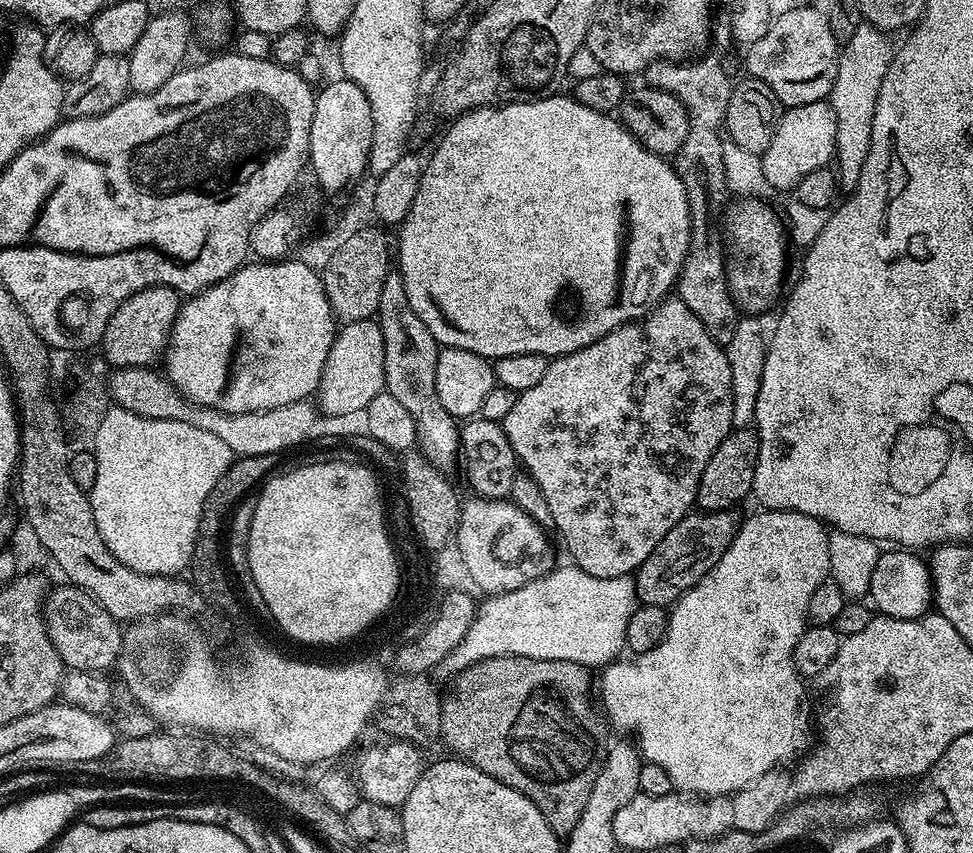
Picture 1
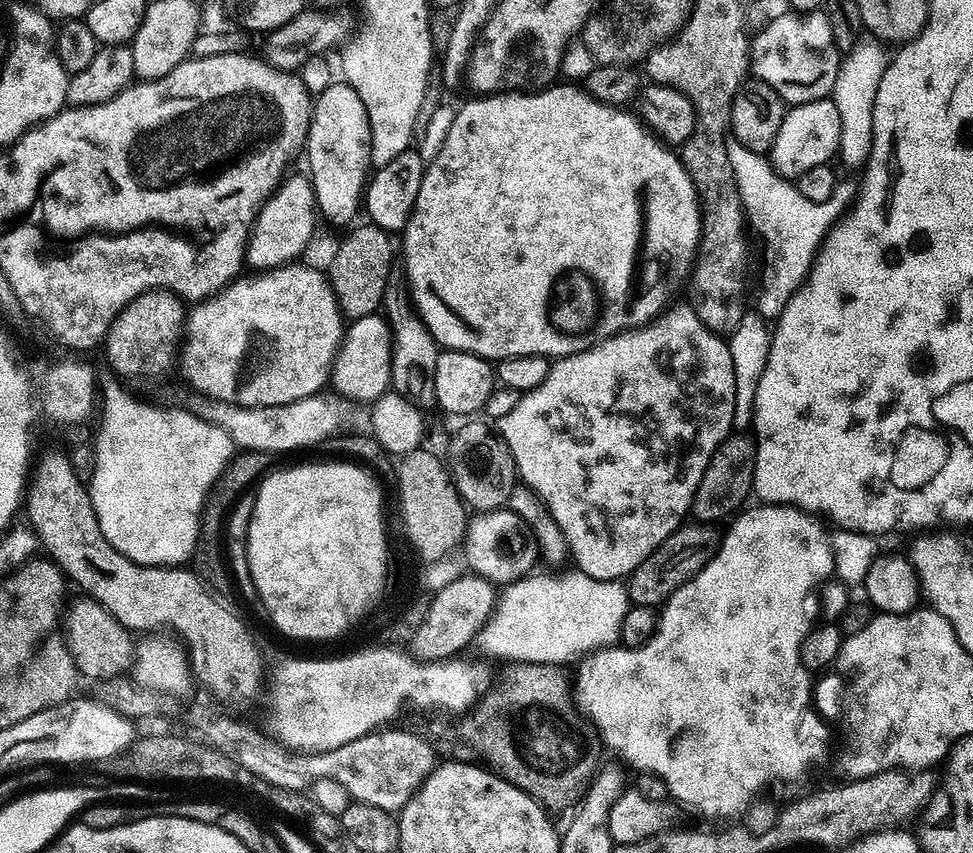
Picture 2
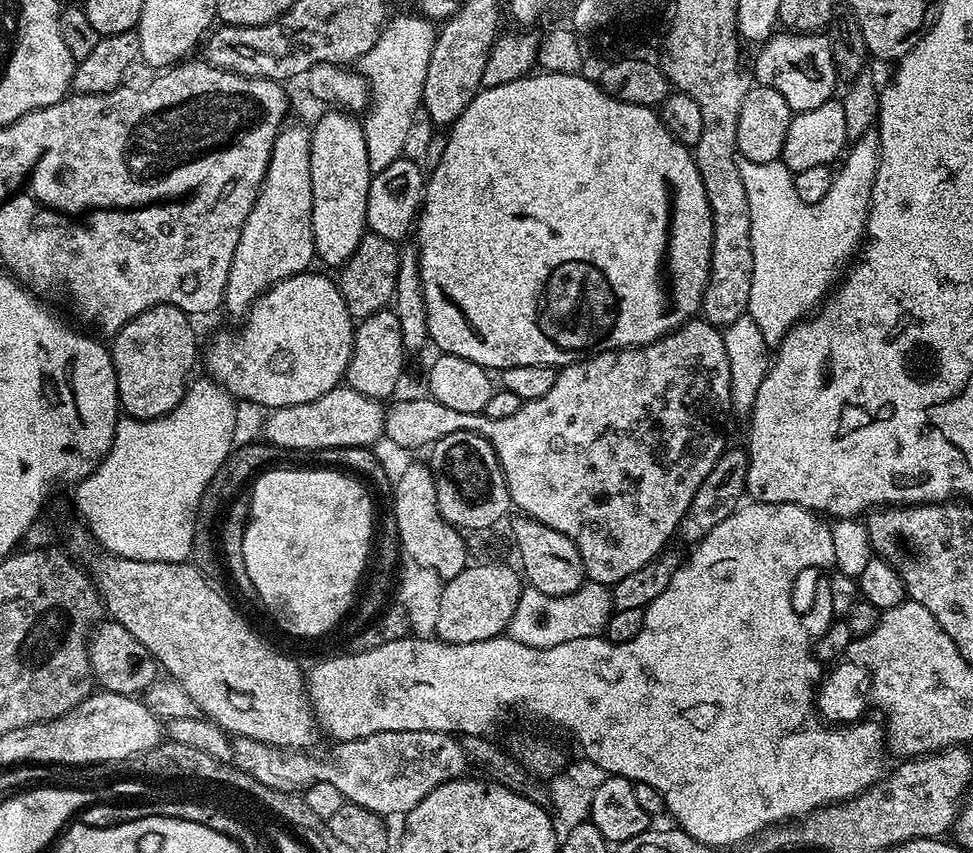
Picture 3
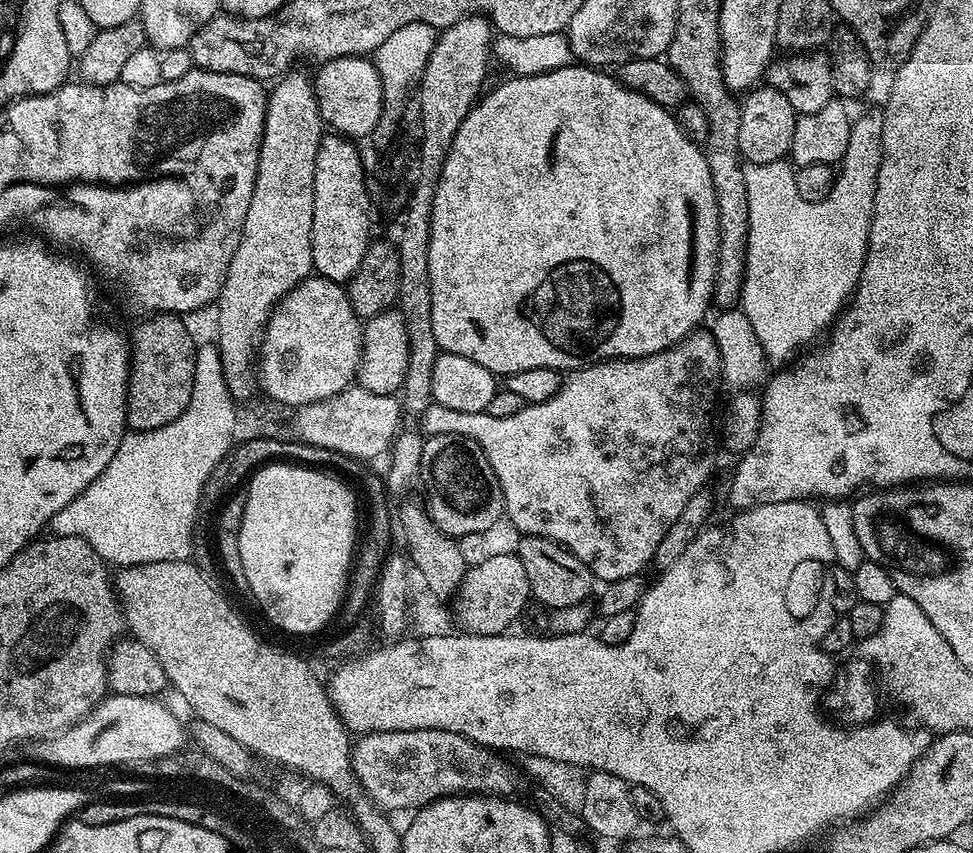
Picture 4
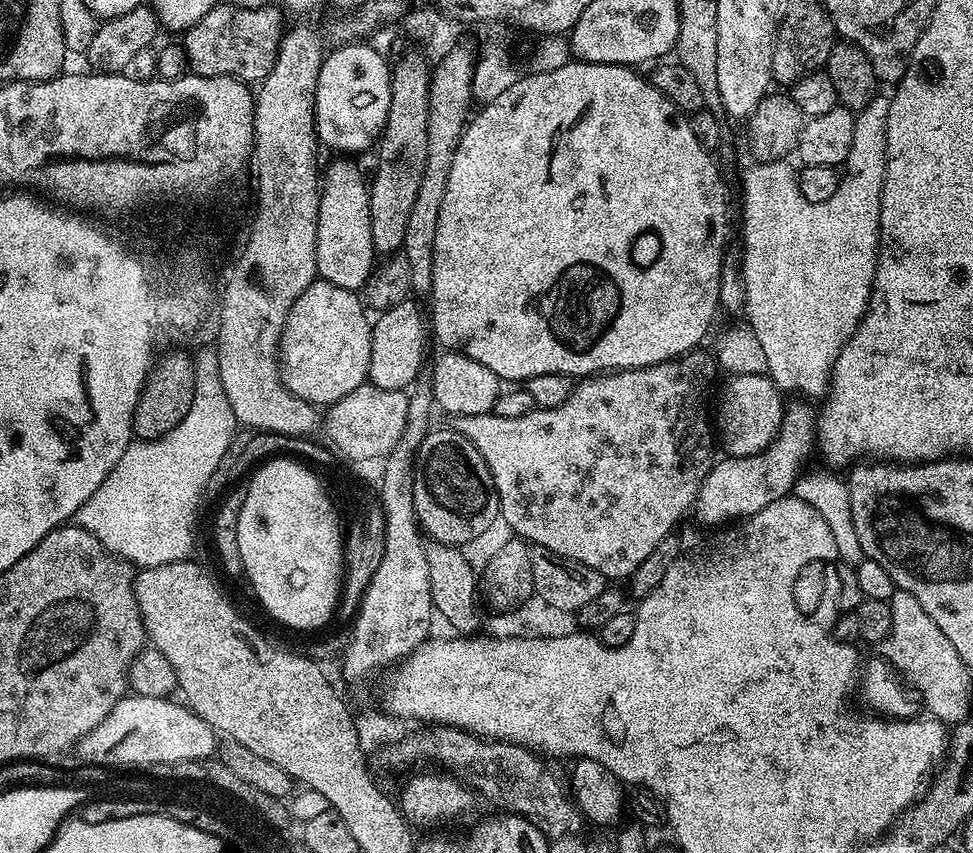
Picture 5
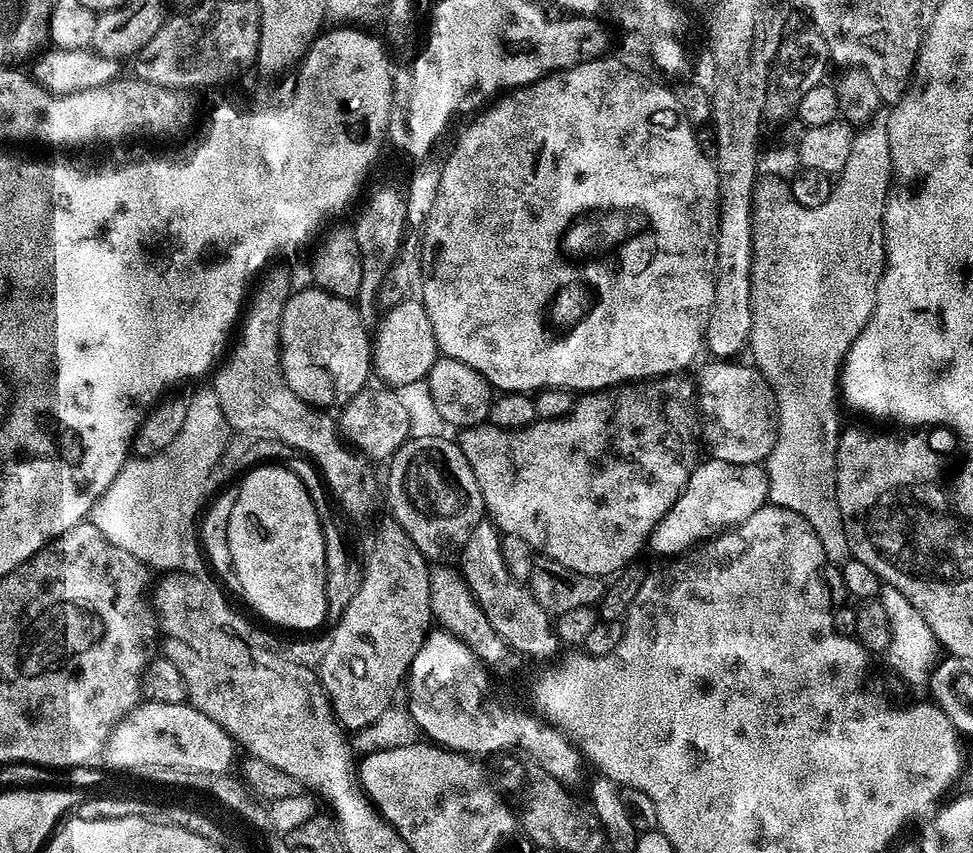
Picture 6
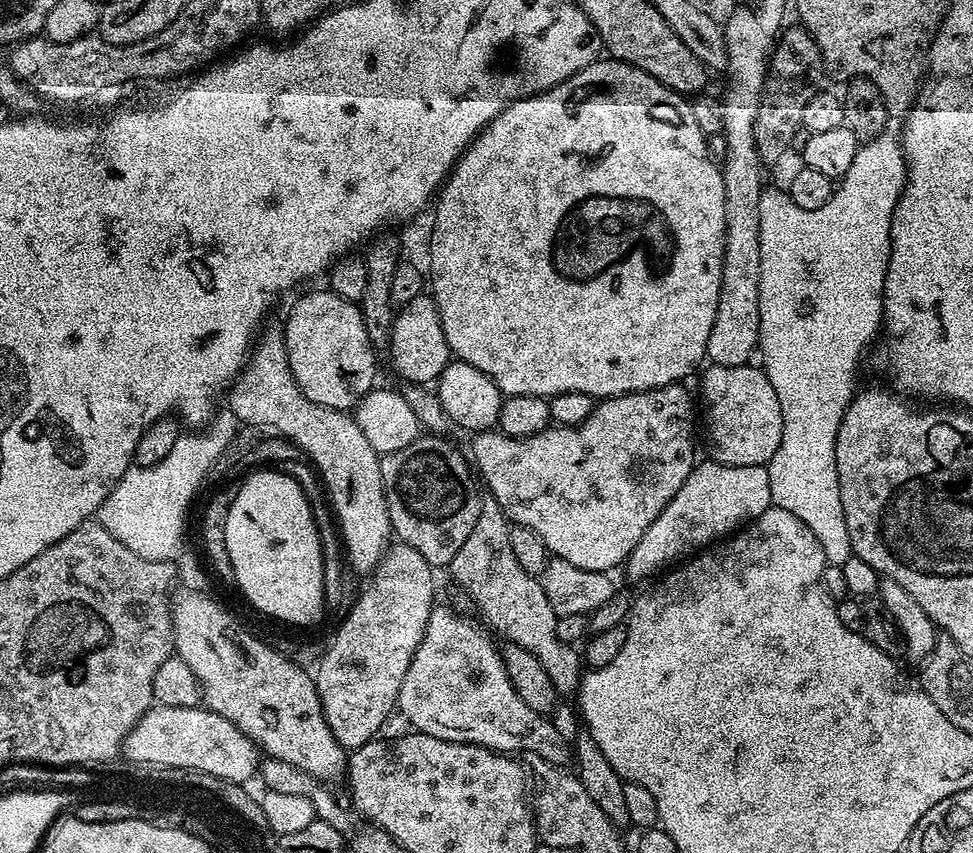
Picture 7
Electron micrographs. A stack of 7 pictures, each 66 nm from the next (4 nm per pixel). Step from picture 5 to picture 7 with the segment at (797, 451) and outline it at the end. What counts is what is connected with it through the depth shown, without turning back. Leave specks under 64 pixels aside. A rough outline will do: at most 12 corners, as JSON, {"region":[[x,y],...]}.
{"region":[[697,463],[628,555],[646,579],[773,507],[765,465]]}

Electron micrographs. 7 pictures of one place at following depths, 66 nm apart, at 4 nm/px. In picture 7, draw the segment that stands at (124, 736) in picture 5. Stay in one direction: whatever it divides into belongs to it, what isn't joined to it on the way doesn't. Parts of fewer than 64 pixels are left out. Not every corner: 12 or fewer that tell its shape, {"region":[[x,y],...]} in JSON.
{"region":[[153,706],[128,732],[136,764],[243,785],[262,756],[203,706]]}

